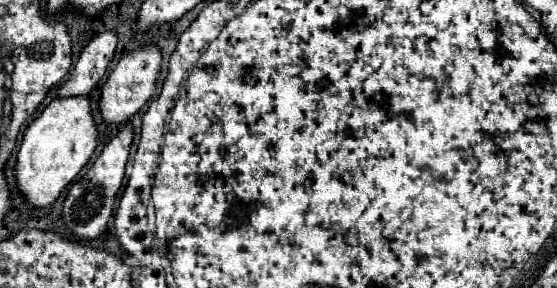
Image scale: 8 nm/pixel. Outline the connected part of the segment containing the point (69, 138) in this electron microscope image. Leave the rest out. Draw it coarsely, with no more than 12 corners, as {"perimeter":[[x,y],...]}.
{"perimeter":[[90,95],[54,99],[26,129],[16,179],[46,207],[98,145]]}

